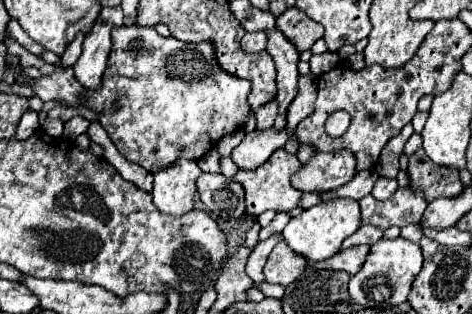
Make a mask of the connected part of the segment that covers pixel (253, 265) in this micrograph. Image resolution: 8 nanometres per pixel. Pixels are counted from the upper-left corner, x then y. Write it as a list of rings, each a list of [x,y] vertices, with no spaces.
[[[275,234],[271,236],[269,240],[265,242],[259,242],[253,250],[253,254],[249,256],[249,262],[247,262],[247,274],[251,276],[251,280],[255,284],[263,284],[265,282],[265,276],[263,276],[263,266],[267,262],[267,256],[269,256],[269,250],[273,250],[275,242],[281,240],[281,234]]]

